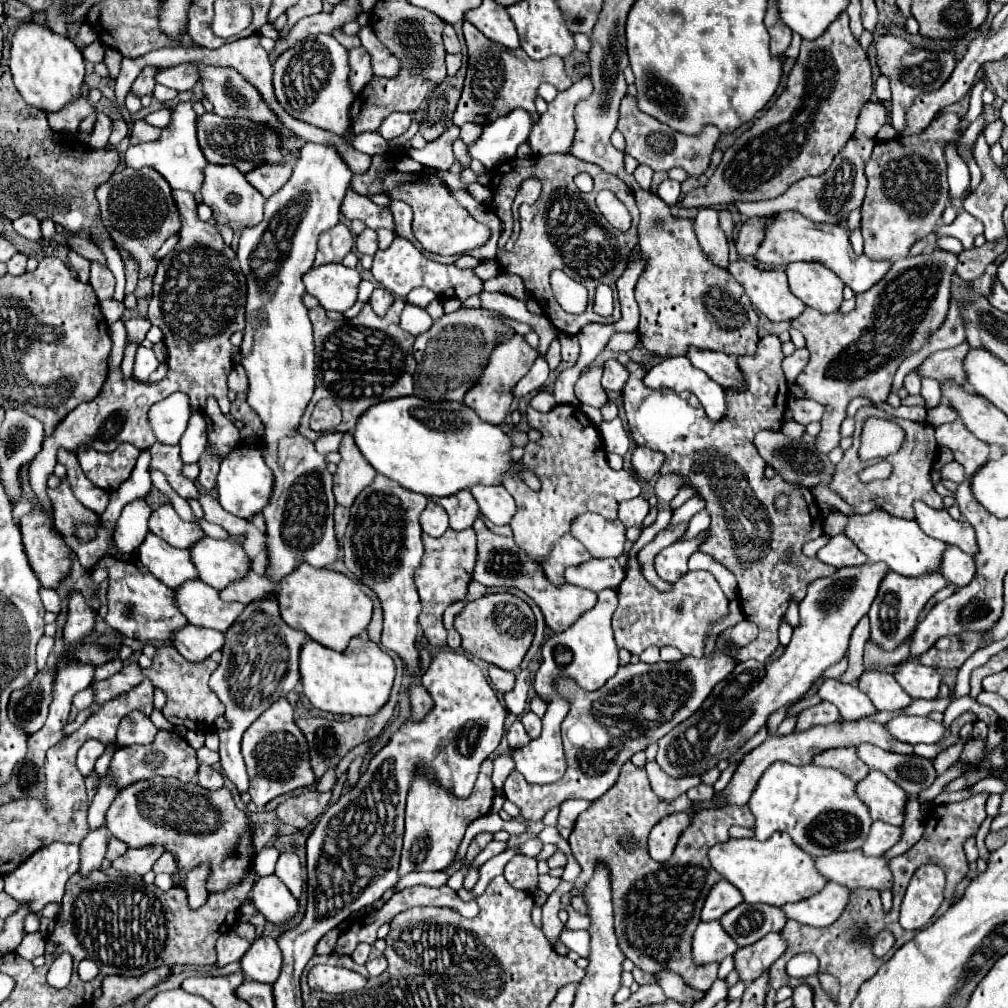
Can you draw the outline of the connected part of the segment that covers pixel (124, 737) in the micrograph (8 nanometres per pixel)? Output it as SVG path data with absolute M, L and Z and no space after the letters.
M132 711L130 715L126 715L120 725L118 725L118 733L116 733L116 743L118 745L148 745L154 741L156 735L156 727L150 721L148 715L144 715L142 711Z

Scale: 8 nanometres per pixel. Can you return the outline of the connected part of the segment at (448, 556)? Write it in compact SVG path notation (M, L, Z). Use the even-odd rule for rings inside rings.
M448 529L442 537L422 535L424 557L416 571L416 587L422 601L422 613L418 623L432 647L446 647L446 627L442 623L442 613L454 601L464 601L468 595L468 585L472 581L474 563L476 563L476 535L472 529L456 531Z

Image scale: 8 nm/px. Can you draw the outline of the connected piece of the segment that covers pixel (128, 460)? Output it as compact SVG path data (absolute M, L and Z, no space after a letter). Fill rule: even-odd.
M122 443L112 453L98 453L94 449L78 451L78 461L82 465L84 475L100 489L114 491L118 489L132 473L140 451L130 445Z

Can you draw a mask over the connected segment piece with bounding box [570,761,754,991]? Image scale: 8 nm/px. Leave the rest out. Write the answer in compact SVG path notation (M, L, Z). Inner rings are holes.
M628 761L614 787L578 815L570 835L570 847L582 873L574 887L582 891L598 863L606 865L610 871L614 927L620 949L624 953L656 953L656 971L676 971L690 987L708 991L716 979L718 965L694 967L690 959L690 943L694 927L700 923L700 909L708 891L722 879L710 867L708 849L714 843L726 841L732 825L754 827L754 815L750 815L748 807L694 809L686 797L678 797L674 803L662 803L662 799L654 795L644 767L636 767ZM678 811L692 813L694 819L680 835L670 861L658 863L648 855L648 833L658 821Z

